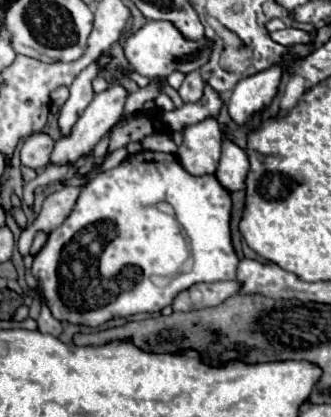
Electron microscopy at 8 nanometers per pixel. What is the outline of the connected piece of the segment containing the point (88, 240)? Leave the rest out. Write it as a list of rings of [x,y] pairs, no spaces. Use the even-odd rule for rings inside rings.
[[[141,151],[131,155],[119,167],[101,171],[91,183],[81,187],[71,215],[61,227],[49,233],[45,247],[33,259],[31,271],[39,281],[47,307],[59,321],[97,329],[111,319],[137,313],[159,313],[171,305],[181,291],[195,283],[215,283],[235,277],[239,259],[231,245],[229,219],[231,197],[215,175],[193,177],[181,167],[181,163],[177,163],[175,155]],[[159,201],[169,203],[175,213],[167,215],[159,211],[155,207]],[[111,239],[125,239],[125,265],[115,277],[105,279],[99,275],[97,263],[103,247]]]

